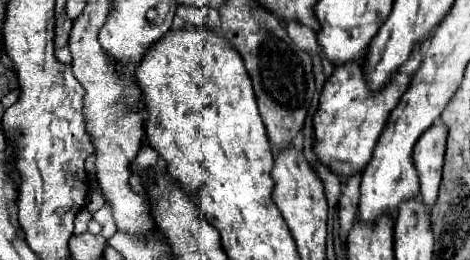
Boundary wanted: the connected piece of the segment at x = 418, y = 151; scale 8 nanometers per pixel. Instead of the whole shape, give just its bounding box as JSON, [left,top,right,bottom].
[414,121,446,207]

